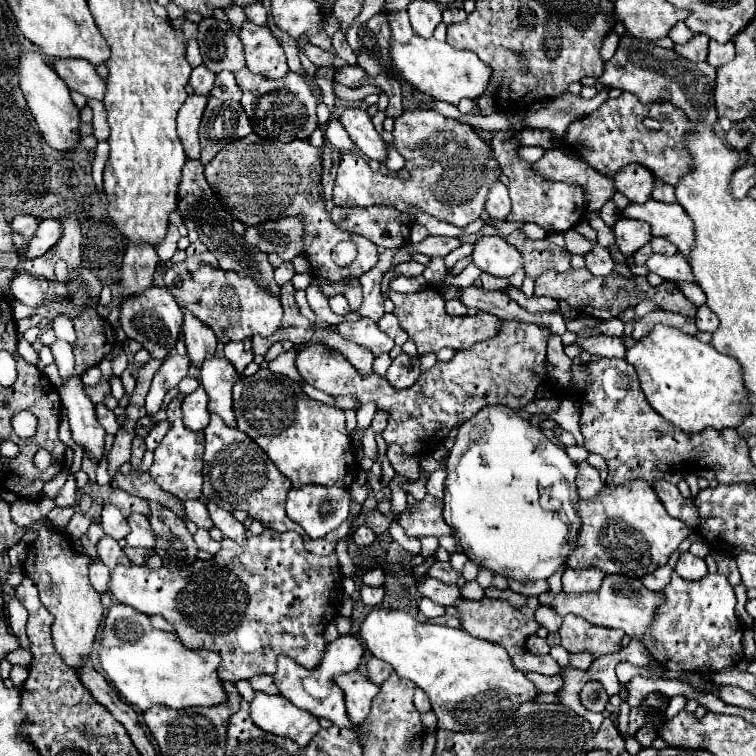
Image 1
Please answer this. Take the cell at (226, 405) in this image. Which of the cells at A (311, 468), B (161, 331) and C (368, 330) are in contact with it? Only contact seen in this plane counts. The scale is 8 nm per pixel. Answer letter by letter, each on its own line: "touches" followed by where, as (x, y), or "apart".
A: touches (232, 403)
B: apart
C: apart

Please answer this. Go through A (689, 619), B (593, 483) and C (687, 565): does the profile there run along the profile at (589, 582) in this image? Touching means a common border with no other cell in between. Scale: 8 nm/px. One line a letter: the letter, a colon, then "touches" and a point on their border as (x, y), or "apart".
A: apart
B: apart
C: apart

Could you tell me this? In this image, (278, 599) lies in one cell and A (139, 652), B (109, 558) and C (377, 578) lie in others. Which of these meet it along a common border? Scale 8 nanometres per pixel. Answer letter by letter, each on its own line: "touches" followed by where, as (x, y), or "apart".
A: touches (202, 649)
B: touches (122, 565)
C: apart

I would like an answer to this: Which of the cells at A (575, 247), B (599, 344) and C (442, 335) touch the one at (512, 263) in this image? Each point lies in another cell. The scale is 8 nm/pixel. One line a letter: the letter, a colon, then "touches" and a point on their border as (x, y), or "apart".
A: apart
B: apart
C: apart

